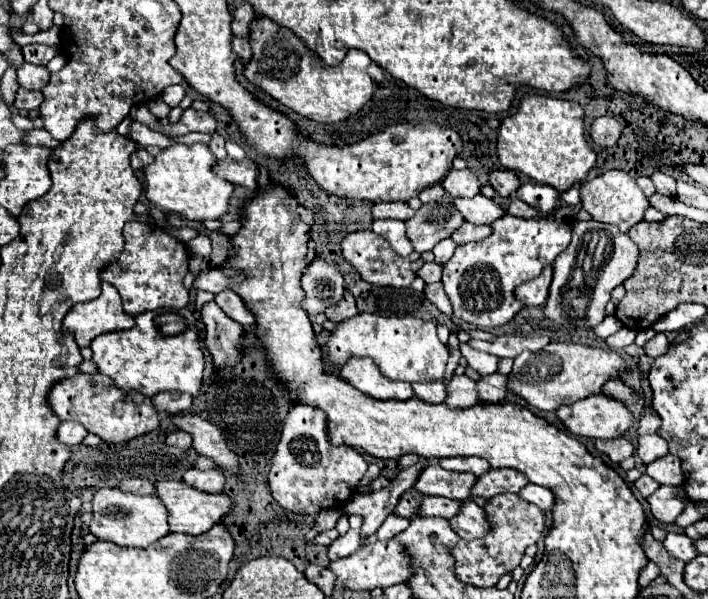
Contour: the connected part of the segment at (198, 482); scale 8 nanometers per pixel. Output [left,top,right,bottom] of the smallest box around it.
[182,468,224,494]

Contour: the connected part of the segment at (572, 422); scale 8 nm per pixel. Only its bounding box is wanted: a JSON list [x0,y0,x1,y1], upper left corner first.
[556,394,632,438]

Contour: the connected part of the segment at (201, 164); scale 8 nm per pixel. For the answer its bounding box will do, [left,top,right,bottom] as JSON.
[144,144,234,222]

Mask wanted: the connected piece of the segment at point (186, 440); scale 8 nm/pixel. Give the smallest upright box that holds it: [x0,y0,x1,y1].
[166,430,192,450]

